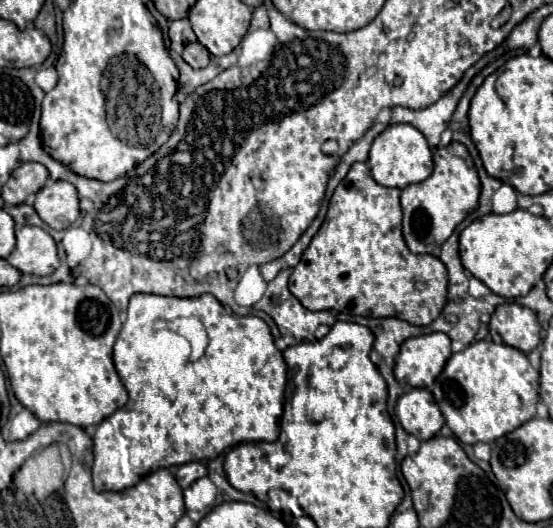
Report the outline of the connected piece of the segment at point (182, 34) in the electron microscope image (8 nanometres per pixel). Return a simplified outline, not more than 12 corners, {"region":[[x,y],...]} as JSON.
{"region":[[189,20],[170,24],[172,50],[182,52],[197,37]]}

